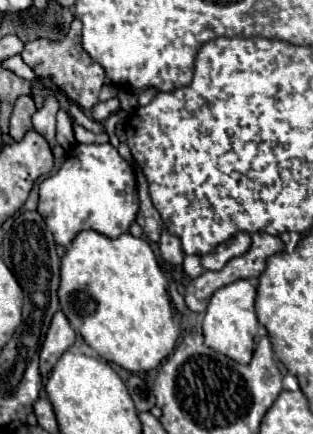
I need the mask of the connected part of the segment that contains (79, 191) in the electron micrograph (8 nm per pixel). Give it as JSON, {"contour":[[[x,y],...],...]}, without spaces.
{"contour":[[[76,144],[62,168],[40,182],[38,212],[54,234],[56,244],[70,246],[82,230],[94,230],[108,238],[128,232],[138,214],[138,188],[132,166],[112,144]]]}

